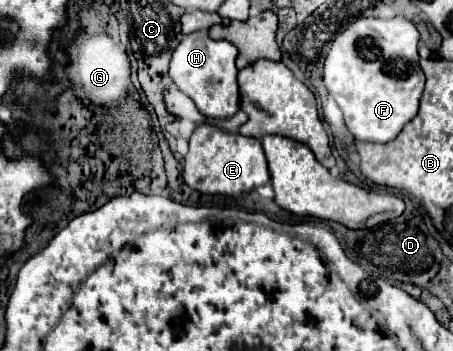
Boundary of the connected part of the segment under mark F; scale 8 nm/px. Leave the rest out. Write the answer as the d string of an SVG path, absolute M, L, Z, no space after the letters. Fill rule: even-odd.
M403 16L391 20L359 18L337 34L325 56L323 82L343 110L345 124L355 140L387 144L417 116L425 88L417 48L419 32Z

